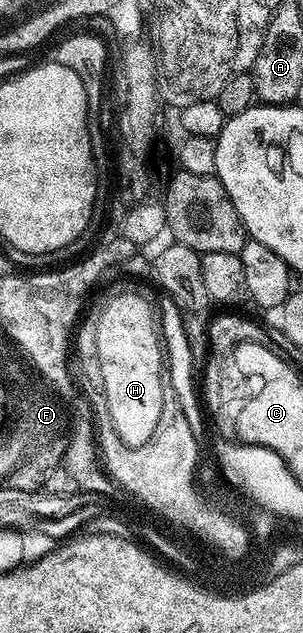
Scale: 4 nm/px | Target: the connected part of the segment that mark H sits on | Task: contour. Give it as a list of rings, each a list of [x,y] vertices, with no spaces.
[[[140,291],[133,293],[118,295],[117,297],[110,298],[103,302],[103,309],[101,311],[101,318],[99,320],[98,330],[98,358],[102,363],[103,380],[106,382],[106,394],[108,398],[108,407],[110,409],[110,417],[112,419],[112,426],[116,429],[118,435],[124,444],[130,445],[133,448],[140,447],[140,445],[146,443],[150,439],[150,435],[154,432],[154,427],[157,426],[159,417],[162,415],[162,391],[166,384],[166,356],[165,350],[162,348],[161,331],[158,328],[158,313],[146,298],[140,294]]]

